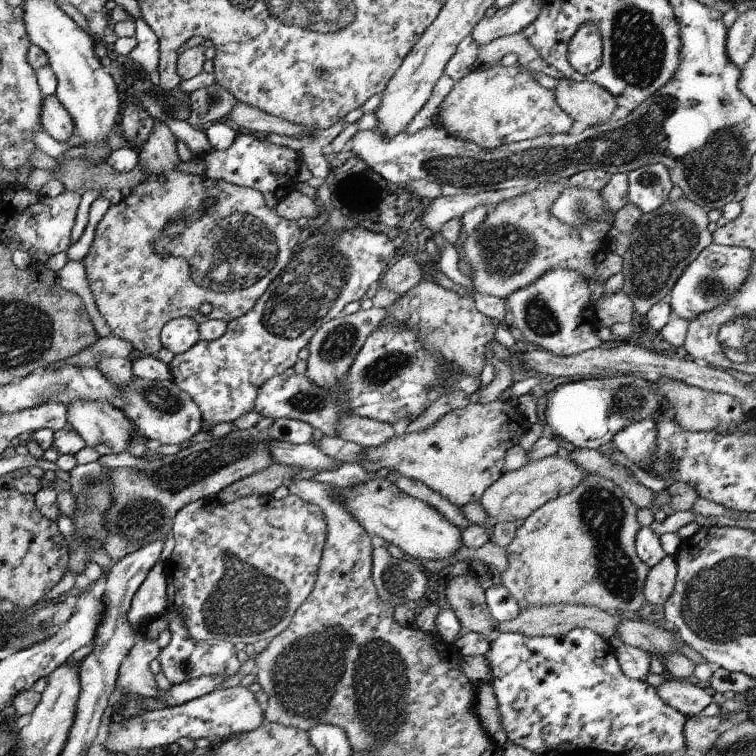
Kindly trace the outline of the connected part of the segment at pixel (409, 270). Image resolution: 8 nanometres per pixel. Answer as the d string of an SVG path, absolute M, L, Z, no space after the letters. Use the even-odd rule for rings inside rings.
M399 254L378 281L378 286L395 294L403 294L422 280L421 272L421 266L417 265L411 257Z

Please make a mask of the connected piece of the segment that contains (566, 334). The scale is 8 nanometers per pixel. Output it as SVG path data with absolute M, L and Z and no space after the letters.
M553 269L546 272L534 283L512 292L505 299L514 332L523 335L525 344L562 357L598 347L601 342L595 336L595 330L599 324L594 306L589 304L591 288L575 271Z

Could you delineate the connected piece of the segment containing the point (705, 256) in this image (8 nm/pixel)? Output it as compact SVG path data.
M710 242L677 277L669 292L671 312L681 320L692 321L698 314L721 307L732 297L748 274L750 250L745 247L728 247Z

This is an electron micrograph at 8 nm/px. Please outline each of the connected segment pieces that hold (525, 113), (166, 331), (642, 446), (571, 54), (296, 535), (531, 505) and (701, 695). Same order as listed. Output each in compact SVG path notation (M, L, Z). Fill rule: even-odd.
M495 65L483 70L473 68L463 78L453 83L448 94L438 105L438 110L434 119L438 128L445 129L446 133L452 137L474 142L482 149L497 148L504 144L516 143L541 135L567 132L573 122L555 104L551 90L541 87L529 74L521 72L513 65L508 67Z
M189 317L168 320L159 331L161 346L174 355L185 352L200 339L197 325L198 323Z
M645 417L639 420L627 423L621 430L615 431L612 436L612 443L619 452L623 452L625 456L631 458L631 463L636 464L641 470L654 476L650 472L650 458L655 450L655 423L652 417Z
M585 21L571 35L566 46L566 61L577 78L593 72L602 63L602 40L595 23Z
M289 494L279 500L275 500L271 495L246 496L235 499L230 503L220 503L215 496L206 499L197 499L183 505L183 508L180 508L175 513L170 529L172 530L171 536L174 546L170 556L162 560L162 569L166 584L166 607L161 615L167 615L168 613L179 615L183 626L188 632L188 636L196 641L226 640L231 644L237 644L237 642L239 644L253 644L257 640L271 640L289 626L295 609L299 608L299 605L307 598L314 585L316 570L326 537L326 522L322 510L313 503Z
M549 455L538 461L528 461L523 466L515 470L498 475L496 482L492 482L480 496L479 503L486 512L486 516L493 525L497 523L513 523L514 520L523 520L528 514L531 514L536 508L539 508L544 502L555 497L567 494L587 473L582 471L573 461L559 456Z
M665 676L661 684L654 689L667 706L687 718L699 714L705 706L716 699L705 685L691 678L671 679Z

